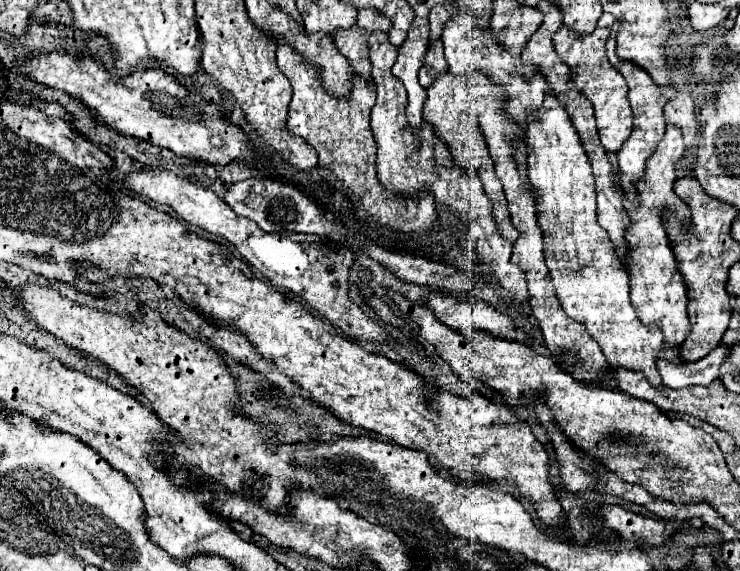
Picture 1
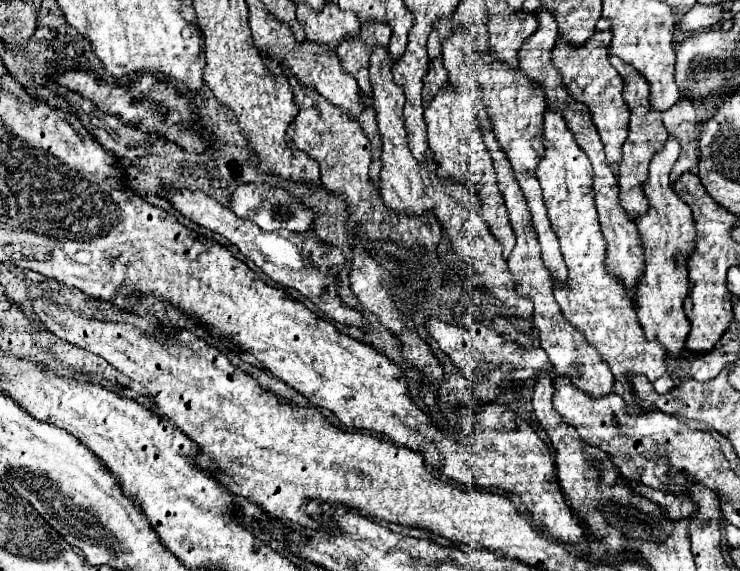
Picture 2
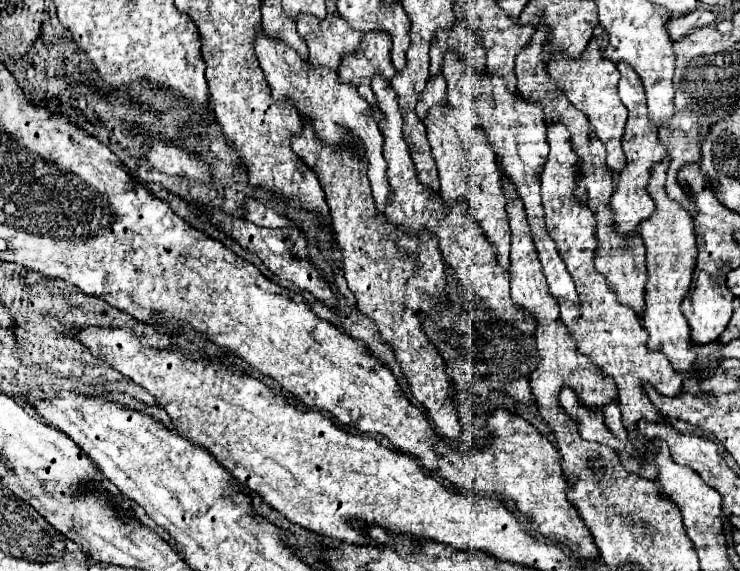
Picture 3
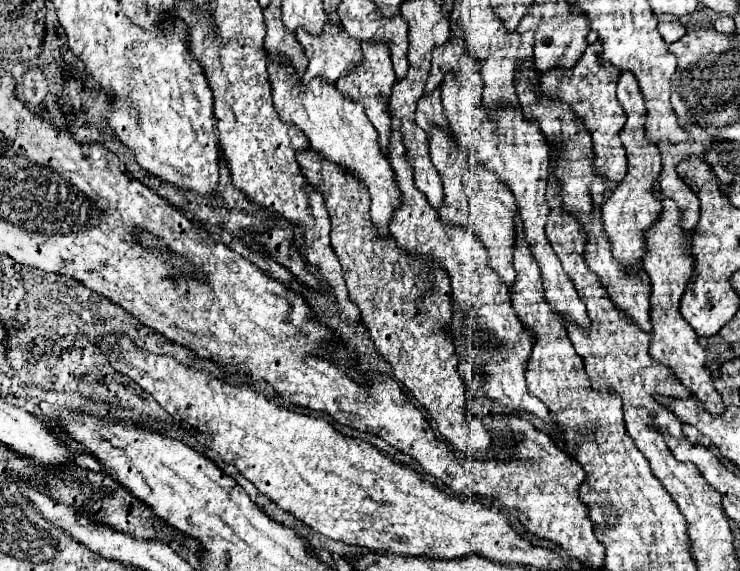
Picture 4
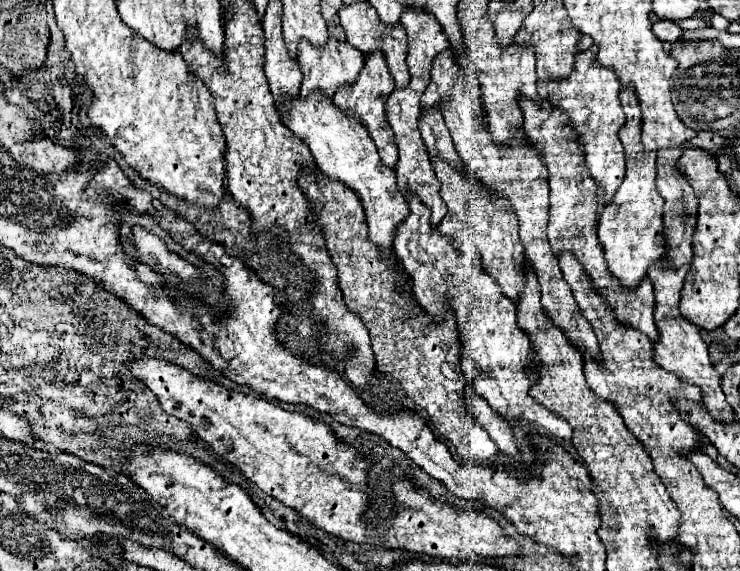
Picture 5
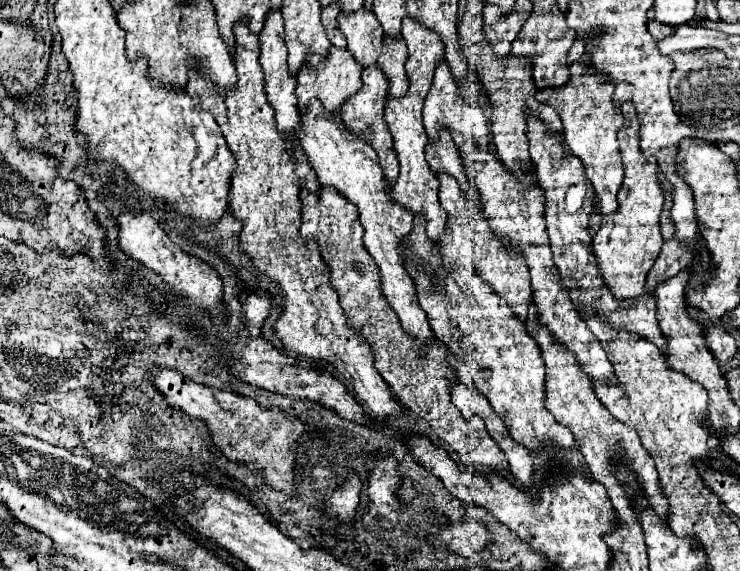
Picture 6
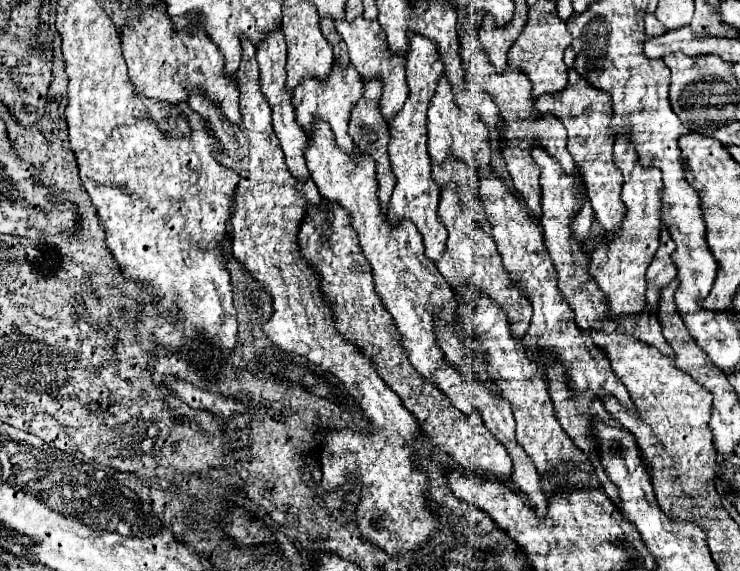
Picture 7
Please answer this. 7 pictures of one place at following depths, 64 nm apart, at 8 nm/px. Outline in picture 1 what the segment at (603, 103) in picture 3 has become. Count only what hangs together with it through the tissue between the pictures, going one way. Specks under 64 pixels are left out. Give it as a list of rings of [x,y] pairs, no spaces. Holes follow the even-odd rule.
[[[560,26],[560,30],[554,36],[554,48],[560,54],[560,58],[570,66],[572,82],[594,104],[596,126],[602,146],[610,152],[616,152],[622,148],[622,144],[628,140],[632,132],[632,112],[630,112],[630,102],[626,98],[626,80],[610,64],[606,56],[608,34],[610,34],[608,28],[596,28],[588,36],[576,36],[576,32],[568,32],[568,28]]]

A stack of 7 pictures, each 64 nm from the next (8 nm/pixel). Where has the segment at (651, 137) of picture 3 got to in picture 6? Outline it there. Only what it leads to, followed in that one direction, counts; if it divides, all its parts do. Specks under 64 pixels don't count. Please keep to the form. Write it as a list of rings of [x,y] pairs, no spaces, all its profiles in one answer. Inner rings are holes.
[[[624,104],[622,114],[624,126],[618,130],[618,142],[626,174],[618,192],[618,210],[612,216],[604,216],[600,230],[594,234],[594,252],[598,256],[598,268],[602,270],[606,286],[612,294],[616,298],[638,298],[644,294],[646,276],[664,244],[660,234],[664,194],[656,176],[658,164],[652,164],[652,160],[644,160],[644,156],[640,156],[640,124],[636,120],[636,108],[632,108],[632,104]]]

